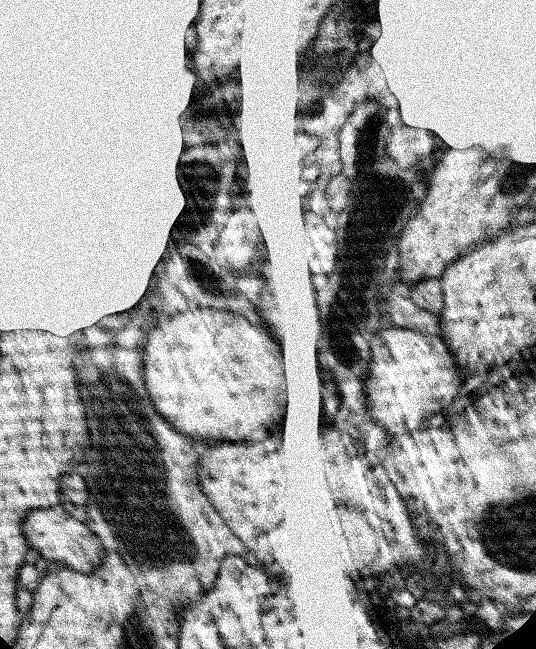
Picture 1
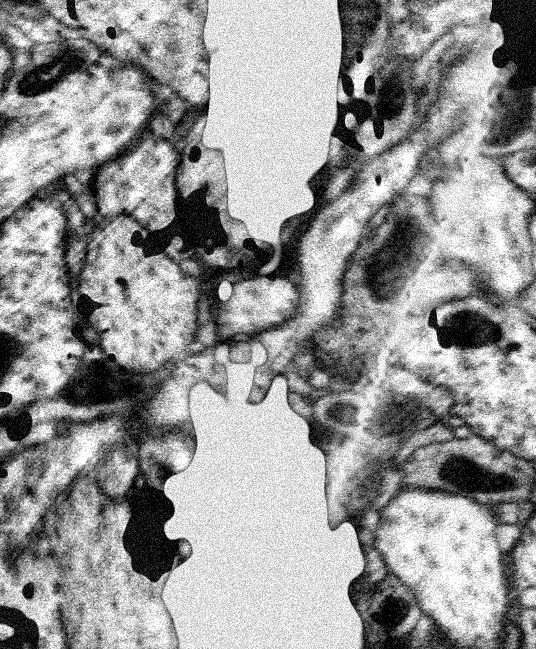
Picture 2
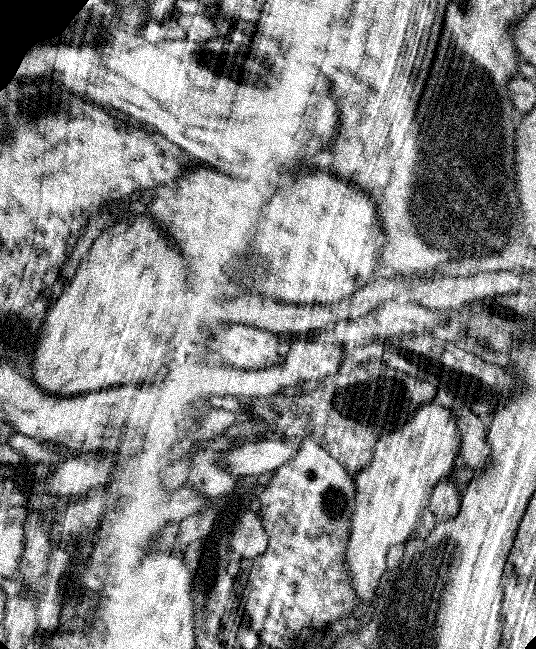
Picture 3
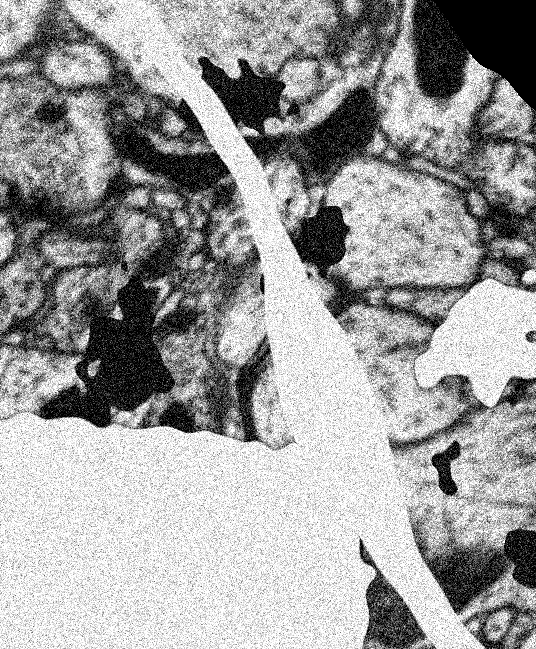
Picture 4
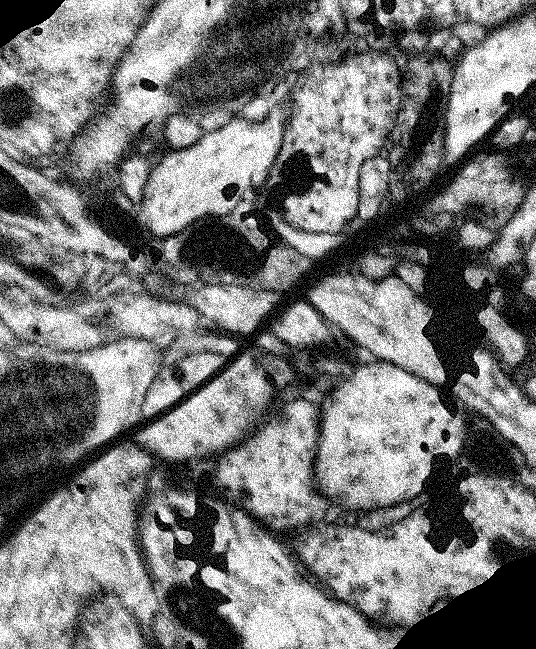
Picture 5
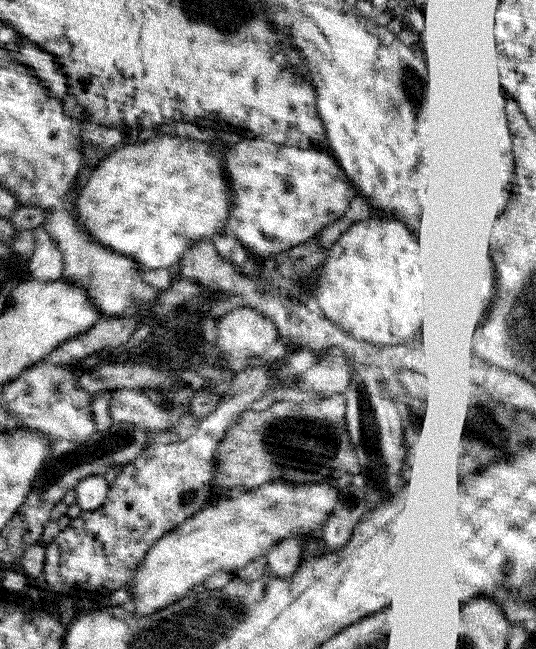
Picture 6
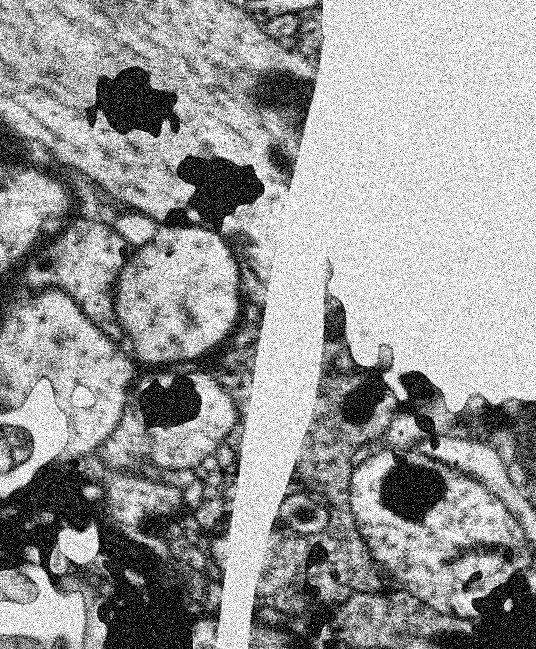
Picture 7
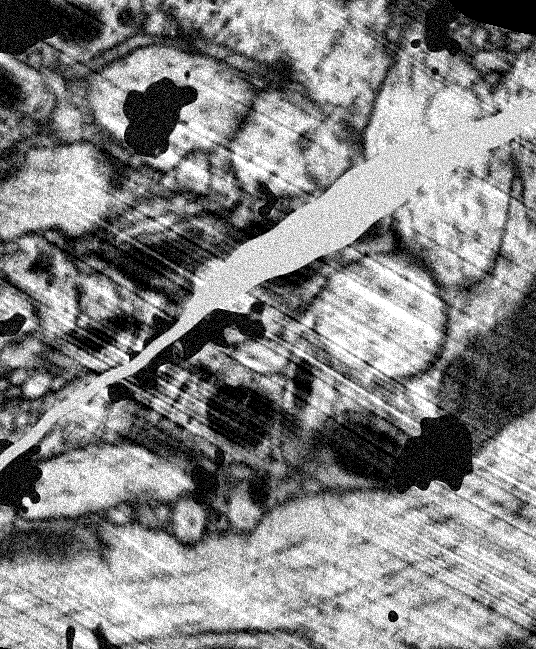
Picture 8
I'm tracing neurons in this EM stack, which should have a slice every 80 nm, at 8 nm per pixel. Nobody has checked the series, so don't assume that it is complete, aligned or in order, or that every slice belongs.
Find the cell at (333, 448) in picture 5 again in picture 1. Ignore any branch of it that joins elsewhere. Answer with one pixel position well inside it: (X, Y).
(499, 298)

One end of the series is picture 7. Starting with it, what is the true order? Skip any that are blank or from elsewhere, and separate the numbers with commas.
7, 4, 2, 5, 3, 6, 8, 1

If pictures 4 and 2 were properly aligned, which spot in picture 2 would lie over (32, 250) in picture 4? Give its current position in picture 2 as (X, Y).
(390, 493)

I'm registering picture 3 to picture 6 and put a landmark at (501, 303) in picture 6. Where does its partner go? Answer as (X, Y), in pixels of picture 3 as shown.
(394, 212)

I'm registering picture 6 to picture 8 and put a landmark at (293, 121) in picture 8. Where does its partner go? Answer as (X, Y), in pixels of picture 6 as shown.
(261, 170)

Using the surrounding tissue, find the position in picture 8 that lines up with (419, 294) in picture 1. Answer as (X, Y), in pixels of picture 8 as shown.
(190, 172)

